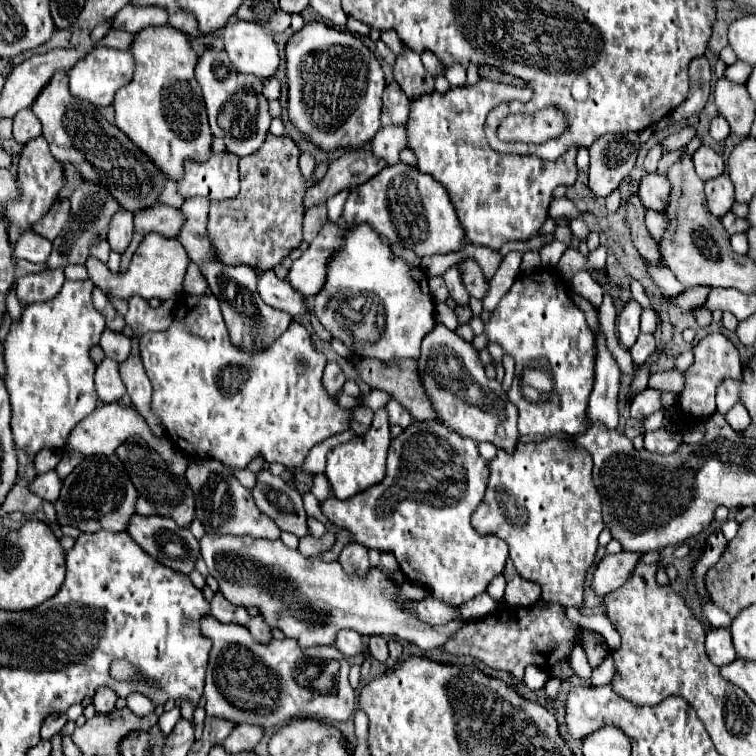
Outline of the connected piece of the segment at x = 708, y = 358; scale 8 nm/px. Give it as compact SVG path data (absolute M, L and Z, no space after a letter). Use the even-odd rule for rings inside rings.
M721 332L709 334L695 346L695 362L685 372L687 384L681 392L681 410L687 418L707 418L715 412L715 390L723 378L739 378L741 360L735 344Z

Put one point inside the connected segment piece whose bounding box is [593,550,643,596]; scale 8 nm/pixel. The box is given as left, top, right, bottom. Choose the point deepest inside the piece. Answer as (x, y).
(612, 571)

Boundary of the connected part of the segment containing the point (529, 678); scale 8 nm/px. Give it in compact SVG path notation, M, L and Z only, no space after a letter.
M529 666L525 670L525 686L531 688L531 690L541 690L547 680L549 680L549 674L539 670L537 666Z

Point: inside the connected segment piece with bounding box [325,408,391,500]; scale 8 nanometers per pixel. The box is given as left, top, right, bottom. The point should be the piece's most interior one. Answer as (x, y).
(351, 467)

